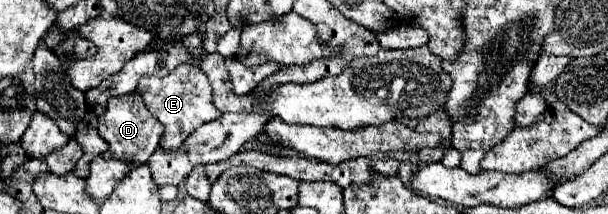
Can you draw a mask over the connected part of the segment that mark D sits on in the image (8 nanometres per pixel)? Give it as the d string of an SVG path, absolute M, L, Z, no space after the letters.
M130 93L130 95L122 95L122 97L112 97L108 101L104 115L98 119L98 131L110 145L108 151L104 151L100 157L126 161L126 163L130 163L132 169L136 169L138 165L144 165L148 161L148 157L154 153L154 149L158 147L158 141L162 135L162 125L150 115L150 111L142 103L140 95Z

